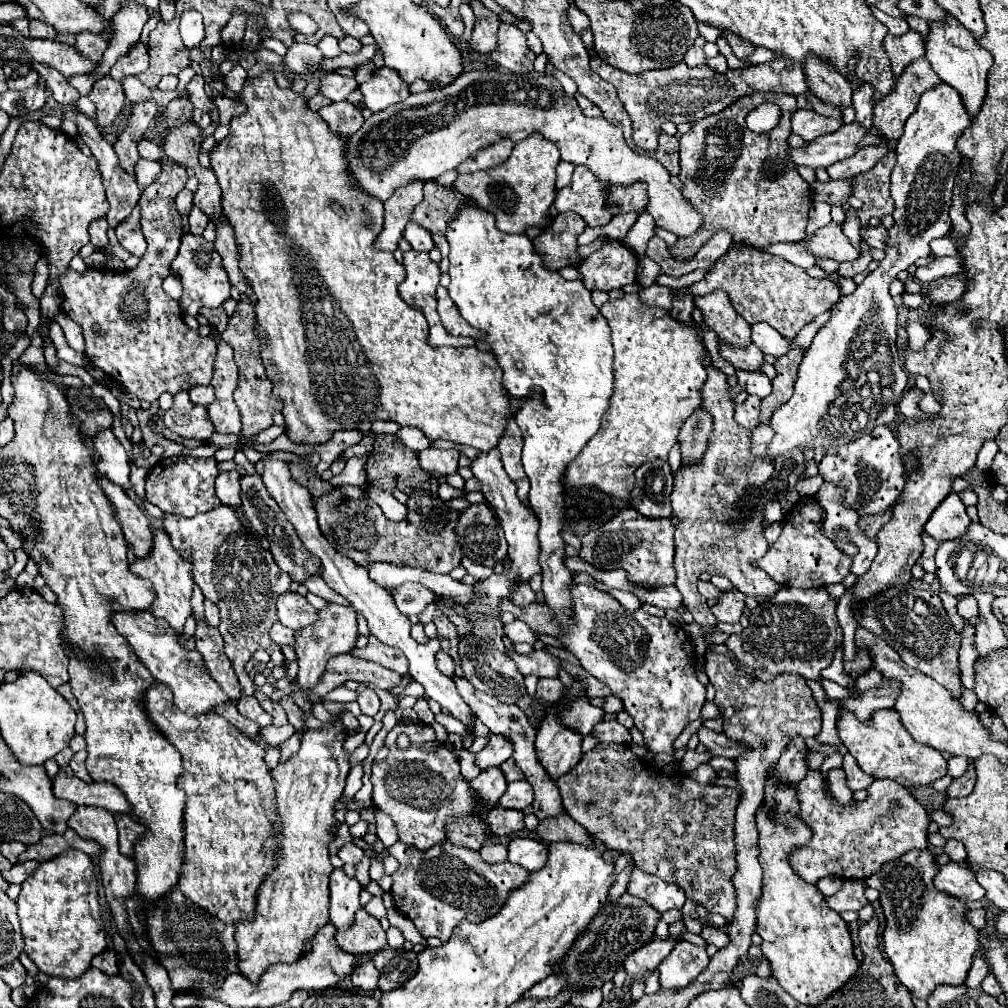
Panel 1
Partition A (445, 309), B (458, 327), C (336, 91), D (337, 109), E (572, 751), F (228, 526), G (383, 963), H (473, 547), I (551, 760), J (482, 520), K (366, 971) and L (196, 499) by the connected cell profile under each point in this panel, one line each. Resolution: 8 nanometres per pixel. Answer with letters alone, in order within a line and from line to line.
A B
C
D
E I
F
G
H J
K
L

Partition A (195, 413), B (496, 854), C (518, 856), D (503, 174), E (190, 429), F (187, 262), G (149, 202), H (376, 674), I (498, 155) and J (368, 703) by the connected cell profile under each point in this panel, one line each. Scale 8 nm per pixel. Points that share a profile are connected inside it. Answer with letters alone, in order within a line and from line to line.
A E
B
C
D
F
G
H
I
J

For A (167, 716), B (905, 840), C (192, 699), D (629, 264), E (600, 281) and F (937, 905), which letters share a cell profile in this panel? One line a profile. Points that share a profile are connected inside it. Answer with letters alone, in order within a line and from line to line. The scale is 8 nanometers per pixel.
A
B
C
D E
F

